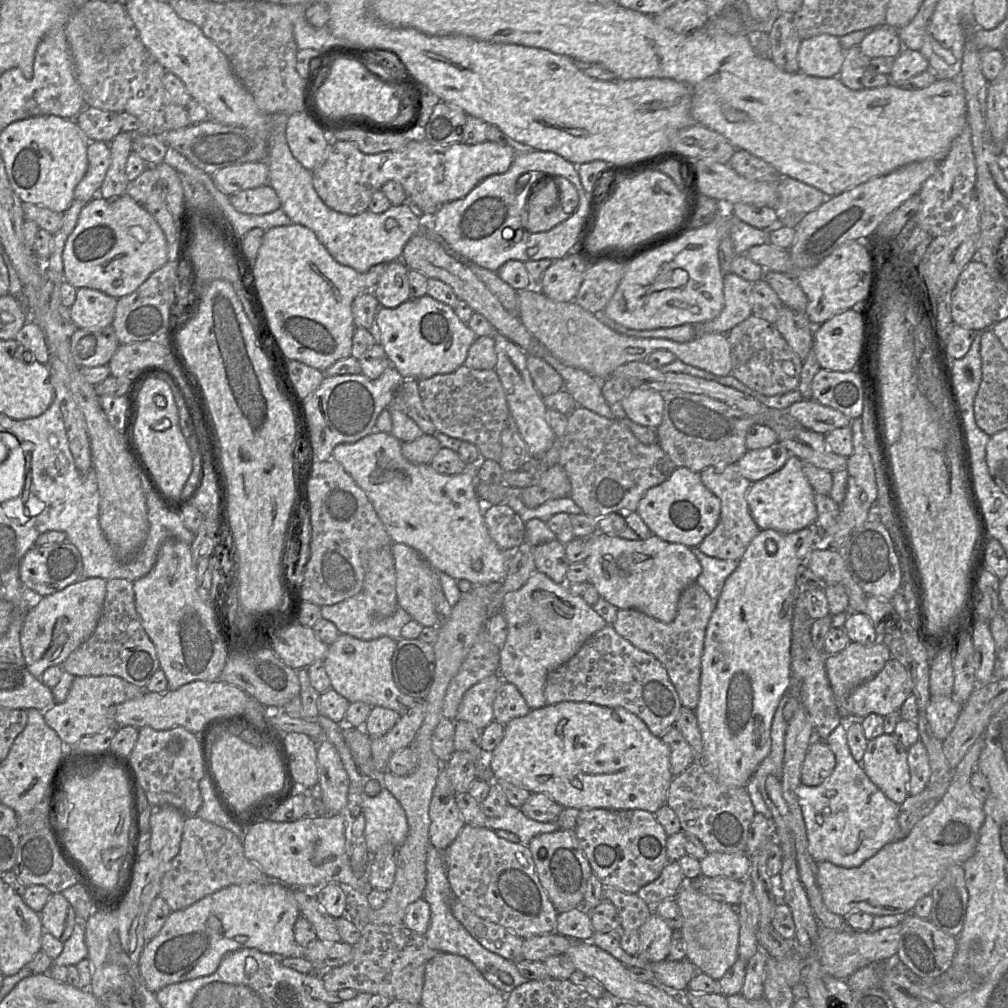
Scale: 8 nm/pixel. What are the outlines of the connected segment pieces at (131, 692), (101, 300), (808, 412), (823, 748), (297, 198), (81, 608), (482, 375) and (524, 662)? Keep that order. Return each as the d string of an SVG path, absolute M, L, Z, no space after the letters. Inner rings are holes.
M75 676L66 699L44 710L43 718L64 744L73 744L86 735L119 728L115 721L116 707L140 696L144 691L145 688L117 676Z
M78 288L70 317L78 328L106 327L114 319L117 299L99 290Z
M813 399L793 403L788 407L788 412L803 428L824 435L837 428L849 427L852 420L840 411Z
M814 739L809 744L801 768L801 784L818 786L833 772L836 758L826 741Z
M284 113L267 115L269 132L269 184L274 188L281 201L281 208L292 223L301 224L312 230L330 255L340 264L351 267L360 273L368 271L380 263L401 260L406 243L424 224L424 217L409 202L392 205L381 214L367 210L357 215L347 215L328 207L316 192L313 173L306 169L291 152L286 140L288 117ZM388 218L397 220L392 230L385 229Z
M100 577L84 578L51 595L37 597L31 603L20 631L25 667L36 678L67 657L94 632L103 608L106 581Z
M462 365L451 373L436 374L430 378L418 380L417 384L423 407L433 422L436 431L474 444L478 448L482 459L500 461L501 432L510 413L504 389L495 369L476 370Z
M535 571L521 588L505 595L500 611L507 622L507 637L499 649L499 675L503 681L517 687L531 710L546 706L544 687L549 672L570 660L588 638L607 626L582 596L573 595L566 584L557 584L539 571Z

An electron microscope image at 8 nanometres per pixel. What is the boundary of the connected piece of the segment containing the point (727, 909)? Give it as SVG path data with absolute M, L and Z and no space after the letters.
M690 881L680 888L675 900L683 917L680 930L685 941L686 959L698 971L719 981L739 958L740 923L737 908L697 891Z

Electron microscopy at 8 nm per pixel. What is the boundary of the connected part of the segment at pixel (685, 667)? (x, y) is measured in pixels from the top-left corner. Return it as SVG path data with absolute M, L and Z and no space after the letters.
M694 582L683 590L677 615L669 623L661 622L637 609L618 609L612 624L615 631L634 647L653 655L668 672L682 707L695 710L700 696L701 657L706 628L715 605L706 590Z

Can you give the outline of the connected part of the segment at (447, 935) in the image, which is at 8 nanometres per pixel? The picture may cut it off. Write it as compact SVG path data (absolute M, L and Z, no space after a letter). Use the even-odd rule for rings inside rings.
M429 844L427 851L426 886L424 888L422 898L429 904L431 911L429 927L424 934L425 942L431 949L439 952L456 954L468 959L479 970L483 977L503 994L509 994L517 986L528 980L519 973L516 963L485 949L453 916L450 908L452 890L446 876L443 852L438 851L431 844ZM489 966L491 966L490 969L488 969ZM500 972L507 972L513 979L512 983L506 984L502 982L499 977Z

